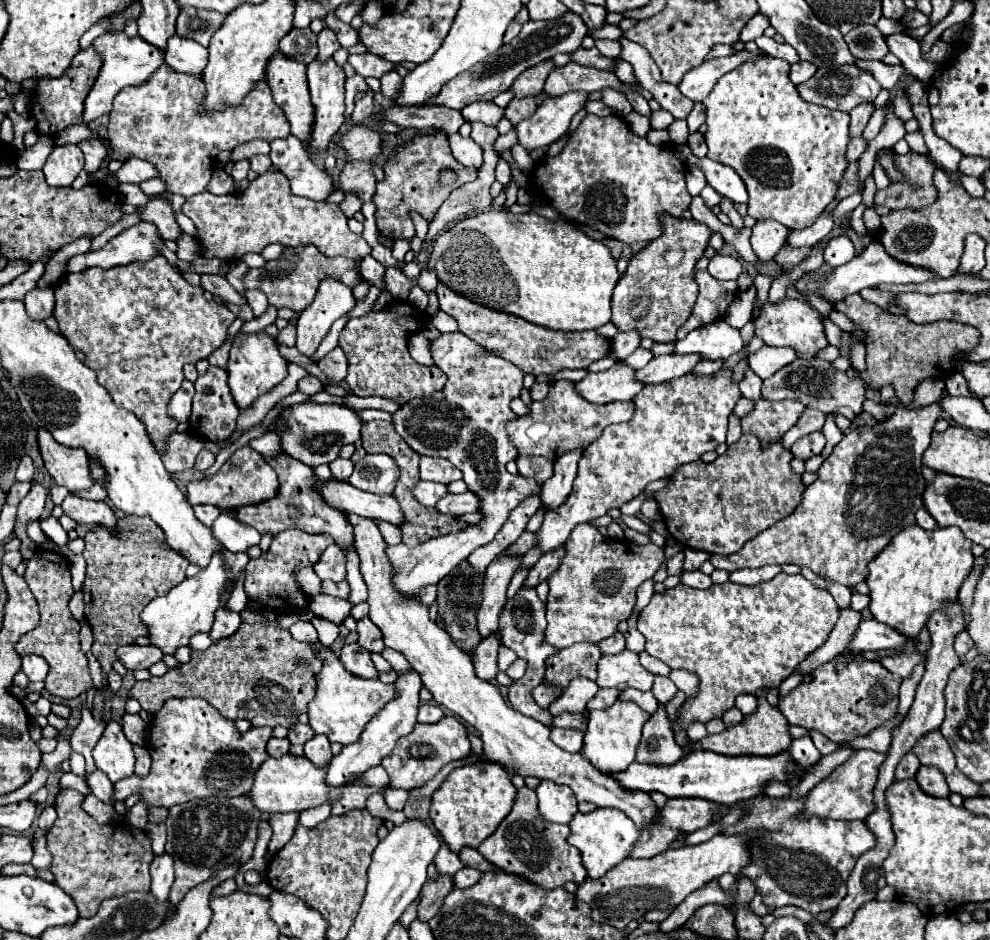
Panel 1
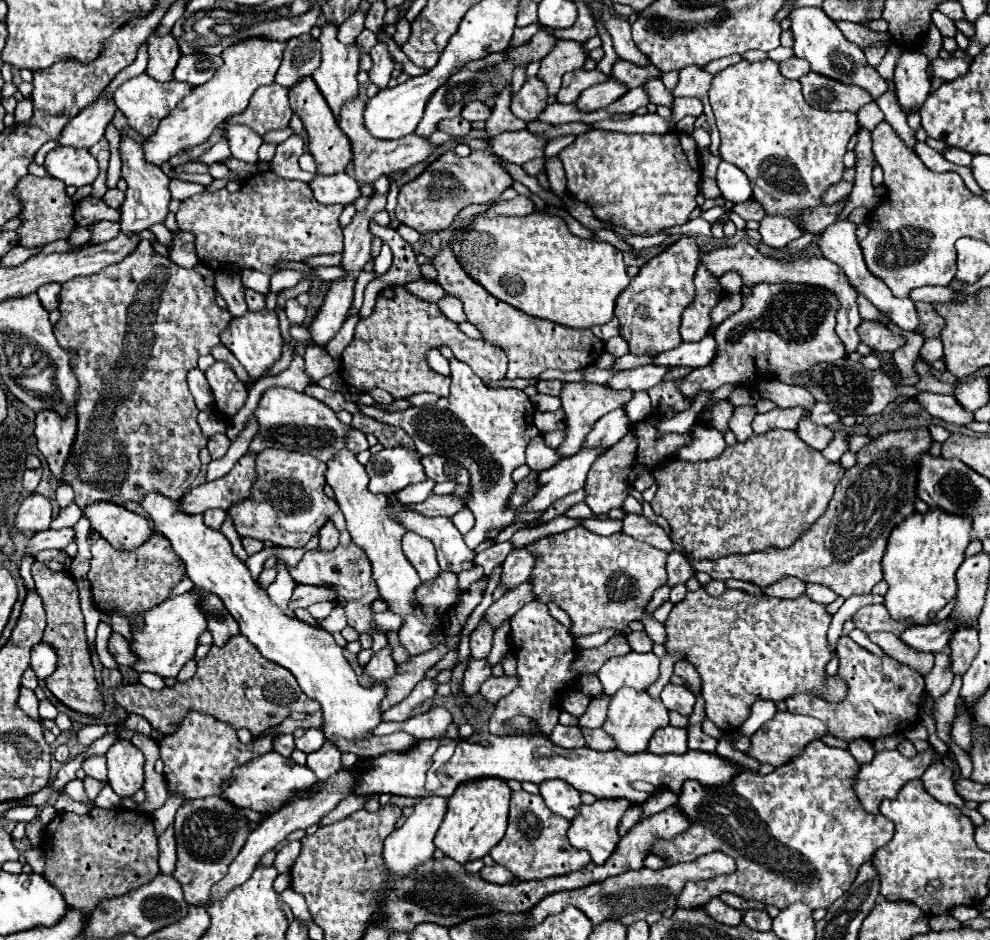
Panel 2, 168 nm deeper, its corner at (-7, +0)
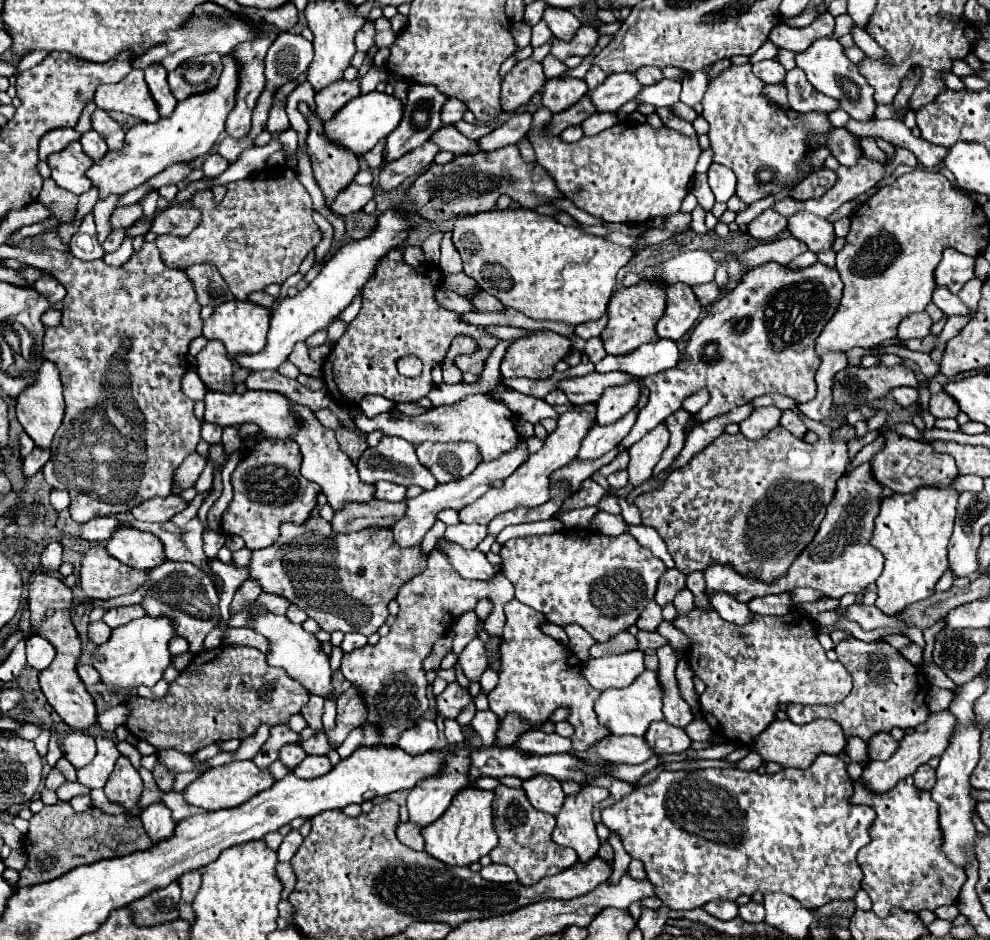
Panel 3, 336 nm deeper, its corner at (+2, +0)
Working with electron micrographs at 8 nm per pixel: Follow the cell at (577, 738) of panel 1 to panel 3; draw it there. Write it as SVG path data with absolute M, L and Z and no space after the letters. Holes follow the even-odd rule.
M531 729L523 733L515 747L519 747L521 755L551 755L551 753L567 753L573 745L571 739L563 739L559 735L547 735L539 729Z

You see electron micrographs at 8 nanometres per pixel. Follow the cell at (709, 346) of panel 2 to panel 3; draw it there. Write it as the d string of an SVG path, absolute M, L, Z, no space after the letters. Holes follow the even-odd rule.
M659 339L655 343L645 343L643 347L637 347L635 351L631 351L631 355L629 353L619 357L607 355L599 363L595 363L595 371L597 373L621 371L639 379L665 371L667 367L675 367L677 361L679 361L677 343L671 339Z

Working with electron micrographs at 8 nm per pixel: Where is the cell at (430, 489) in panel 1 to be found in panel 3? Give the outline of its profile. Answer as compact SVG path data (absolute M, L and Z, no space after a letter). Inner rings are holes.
M379 481L375 483L375 499L383 501L403 501L405 499L405 487L389 481Z

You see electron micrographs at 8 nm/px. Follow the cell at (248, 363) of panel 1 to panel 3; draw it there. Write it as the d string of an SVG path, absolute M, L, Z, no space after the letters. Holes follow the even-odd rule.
M237 299L227 301L213 309L213 315L205 321L203 335L207 339L219 339L225 345L229 359L233 359L233 355L237 353L255 353L265 347L267 331L269 331L269 317L271 317L269 309L255 305L251 301L237 301Z

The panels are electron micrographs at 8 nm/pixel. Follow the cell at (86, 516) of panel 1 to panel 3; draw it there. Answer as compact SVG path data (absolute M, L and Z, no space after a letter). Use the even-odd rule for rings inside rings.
M119 527L107 541L107 553L133 569L149 569L165 561L165 549L159 537L131 527Z

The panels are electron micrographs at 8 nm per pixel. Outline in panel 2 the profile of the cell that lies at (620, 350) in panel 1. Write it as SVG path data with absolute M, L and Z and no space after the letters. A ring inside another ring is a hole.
M614 337L614 339L606 341L606 351L614 353L616 357L622 357L622 355L630 353L630 349L628 349L628 343L626 343L622 337Z

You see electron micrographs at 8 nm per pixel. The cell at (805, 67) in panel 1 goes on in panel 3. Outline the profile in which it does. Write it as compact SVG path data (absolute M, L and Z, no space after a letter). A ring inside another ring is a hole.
M773 59L769 61L759 61L759 63L753 63L751 65L755 77L759 77L763 83L779 83L785 79L785 67Z

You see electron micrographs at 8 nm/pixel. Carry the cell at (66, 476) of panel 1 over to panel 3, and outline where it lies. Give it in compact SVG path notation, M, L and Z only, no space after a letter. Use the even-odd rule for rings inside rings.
M43 361L41 369L35 375L35 383L27 387L17 399L17 419L23 425L25 433L35 441L37 447L49 449L51 439L61 425L63 411L65 411L65 401L63 401L63 385L59 379L59 371L51 361Z

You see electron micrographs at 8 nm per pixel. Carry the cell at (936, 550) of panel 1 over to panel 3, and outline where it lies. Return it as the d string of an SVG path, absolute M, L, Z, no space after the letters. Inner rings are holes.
M921 487L913 493L893 493L881 501L881 511L875 519L875 531L871 537L871 547L879 549L885 557L885 569L877 579L877 601L875 607L885 615L895 615L921 599L933 595L935 583L947 571L947 543L951 537L951 527L955 519L957 507L957 491L955 489L939 489L939 487Z

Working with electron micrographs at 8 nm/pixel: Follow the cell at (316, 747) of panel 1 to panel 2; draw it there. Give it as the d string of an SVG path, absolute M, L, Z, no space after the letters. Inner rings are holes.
M326 741L318 751L308 753L308 767L312 767L318 781L324 781L342 767L340 757L342 757L342 753L338 751L338 747L334 743Z

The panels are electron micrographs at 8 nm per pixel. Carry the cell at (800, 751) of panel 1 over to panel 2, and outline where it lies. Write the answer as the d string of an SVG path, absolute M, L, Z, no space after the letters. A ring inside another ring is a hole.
M814 741L808 743L800 755L776 767L772 773L758 775L756 771L746 771L736 777L732 787L720 787L720 791L704 791L704 787L688 783L688 787L684 787L684 795L678 797L678 807L692 819L690 829L672 841L658 841L652 847L652 853L668 857L668 863L678 863L692 861L708 851L720 849L736 859L738 869L732 875L720 875L704 883L688 883L688 887L684 887L684 895L680 895L680 907L692 909L718 897L722 891L730 891L748 901L776 905L780 911L796 901L806 903L810 909L828 909L848 891L858 875L858 867L894 835L894 823L890 819L884 815L864 815L864 811L856 807L852 787L848 787L848 779L852 779L852 771L856 771L856 767L860 765L846 749Z

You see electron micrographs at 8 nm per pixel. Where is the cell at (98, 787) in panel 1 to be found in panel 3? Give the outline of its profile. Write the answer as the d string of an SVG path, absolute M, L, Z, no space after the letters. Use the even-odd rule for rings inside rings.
M69 731L63 739L63 755L75 769L81 769L95 757L95 739L79 731Z

